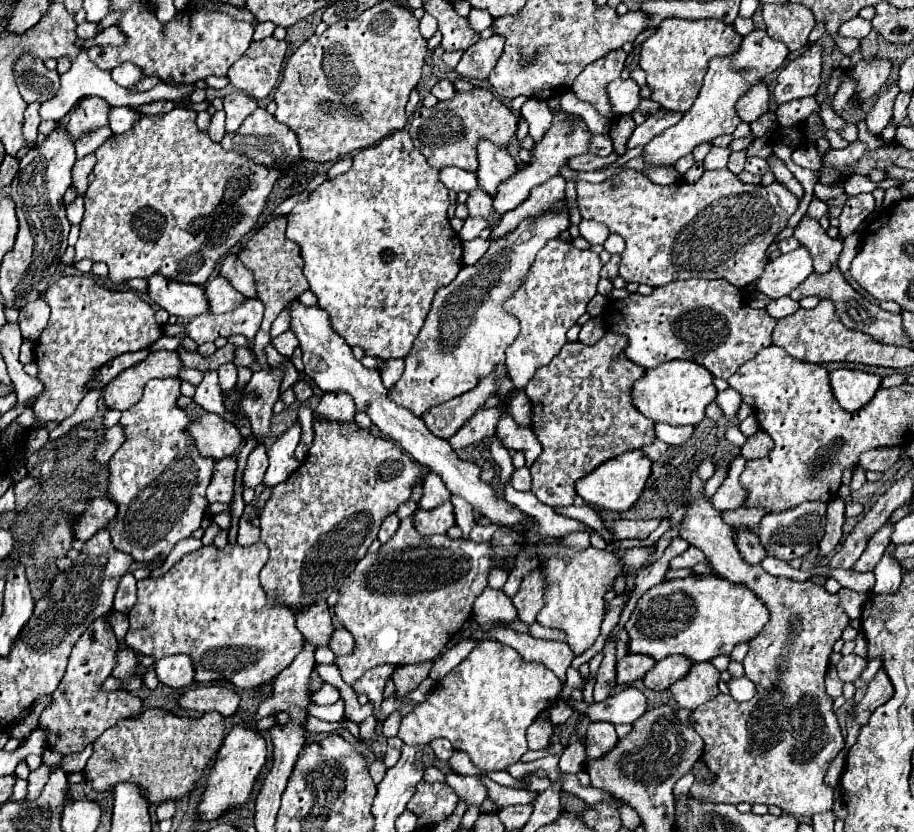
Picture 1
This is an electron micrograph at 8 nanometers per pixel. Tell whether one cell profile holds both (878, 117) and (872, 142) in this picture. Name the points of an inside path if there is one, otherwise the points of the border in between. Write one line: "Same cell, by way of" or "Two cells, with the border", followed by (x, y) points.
Two cells, with the border (865, 120), (870, 133), (873, 133), (875, 136), (881, 137)

